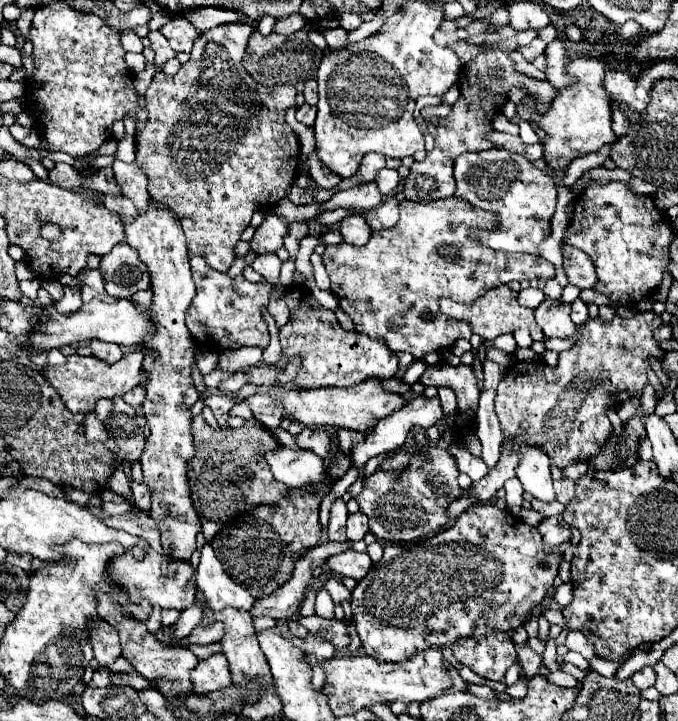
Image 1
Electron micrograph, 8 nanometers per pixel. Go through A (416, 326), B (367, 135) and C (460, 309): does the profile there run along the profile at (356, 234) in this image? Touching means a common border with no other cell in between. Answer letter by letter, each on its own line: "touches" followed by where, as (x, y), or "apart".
A: touches (359, 245)
B: apart
C: apart

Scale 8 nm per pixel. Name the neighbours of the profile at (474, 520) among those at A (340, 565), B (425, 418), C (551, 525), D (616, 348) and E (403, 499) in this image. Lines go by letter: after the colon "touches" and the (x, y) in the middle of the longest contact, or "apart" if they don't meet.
A: touches (366, 574)
B: apart
C: touches (543, 539)
D: touches (484, 502)
E: touches (417, 539)

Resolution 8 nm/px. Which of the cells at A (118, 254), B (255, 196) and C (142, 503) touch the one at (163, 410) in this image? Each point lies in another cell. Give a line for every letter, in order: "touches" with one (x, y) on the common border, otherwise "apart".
A: touches (143, 262)
B: touches (177, 218)
C: touches (151, 497)

